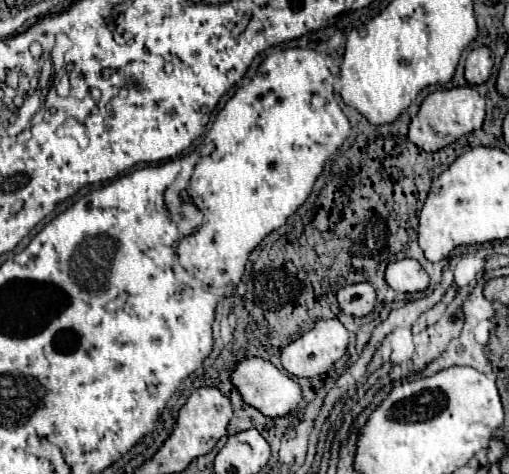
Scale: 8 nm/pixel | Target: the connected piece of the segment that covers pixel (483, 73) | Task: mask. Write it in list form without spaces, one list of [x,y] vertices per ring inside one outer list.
[[[489,47],[473,49],[465,61],[465,79],[469,85],[481,85],[489,79],[491,69],[493,69],[493,59]]]

